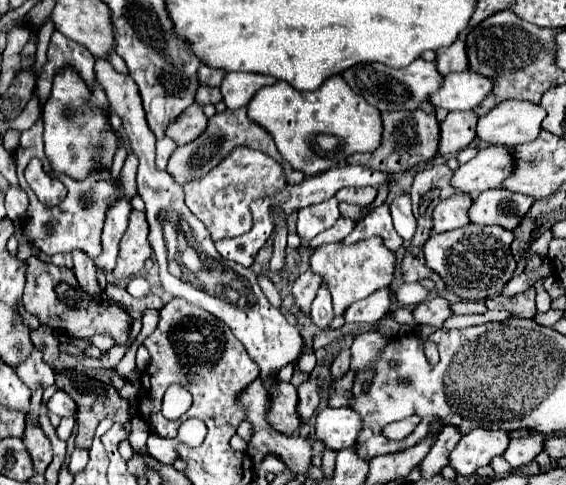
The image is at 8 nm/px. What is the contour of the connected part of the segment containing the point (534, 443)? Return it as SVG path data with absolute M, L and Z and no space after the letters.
M525 436L525 438L511 440L507 450L503 452L503 458L513 468L519 468L519 466L529 464L541 450L543 450L543 438L539 438L539 436Z

